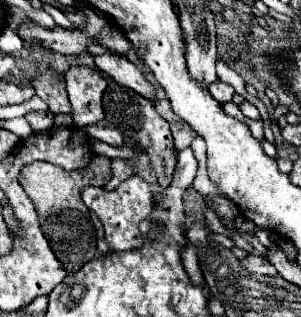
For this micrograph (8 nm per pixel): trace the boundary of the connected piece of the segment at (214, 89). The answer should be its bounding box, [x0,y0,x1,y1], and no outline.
[209,80,235,104]

